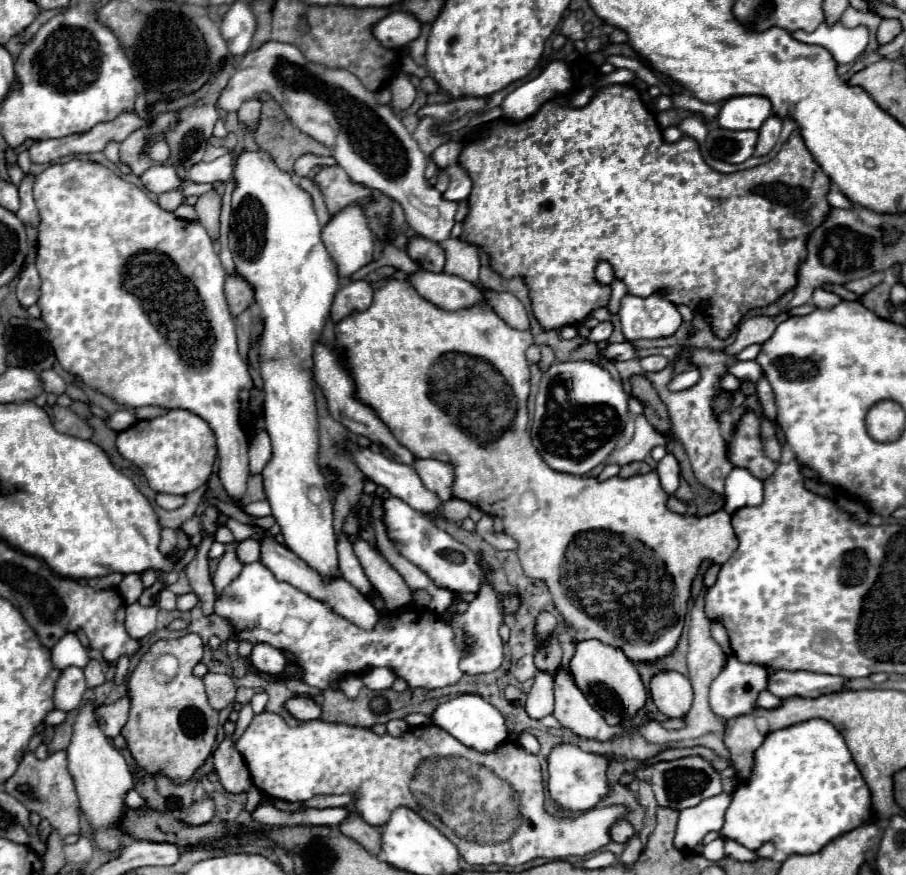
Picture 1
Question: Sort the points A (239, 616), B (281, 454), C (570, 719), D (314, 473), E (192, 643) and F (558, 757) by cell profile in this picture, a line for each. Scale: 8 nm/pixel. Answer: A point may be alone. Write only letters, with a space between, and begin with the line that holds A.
A
B D
C
E
F

